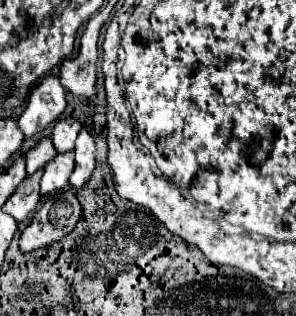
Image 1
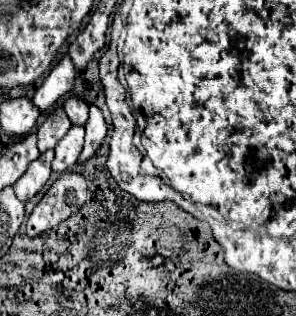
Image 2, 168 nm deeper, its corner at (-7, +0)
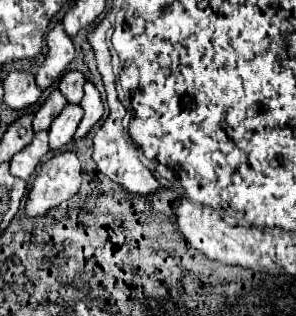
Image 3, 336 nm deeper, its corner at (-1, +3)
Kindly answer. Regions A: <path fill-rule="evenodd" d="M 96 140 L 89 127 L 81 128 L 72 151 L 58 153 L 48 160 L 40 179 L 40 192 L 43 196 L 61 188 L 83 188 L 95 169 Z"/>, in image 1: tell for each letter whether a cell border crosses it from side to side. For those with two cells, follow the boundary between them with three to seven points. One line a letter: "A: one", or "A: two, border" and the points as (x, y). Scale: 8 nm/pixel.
A: two, border (74, 150), (74, 166), (68, 177), (69, 186)

